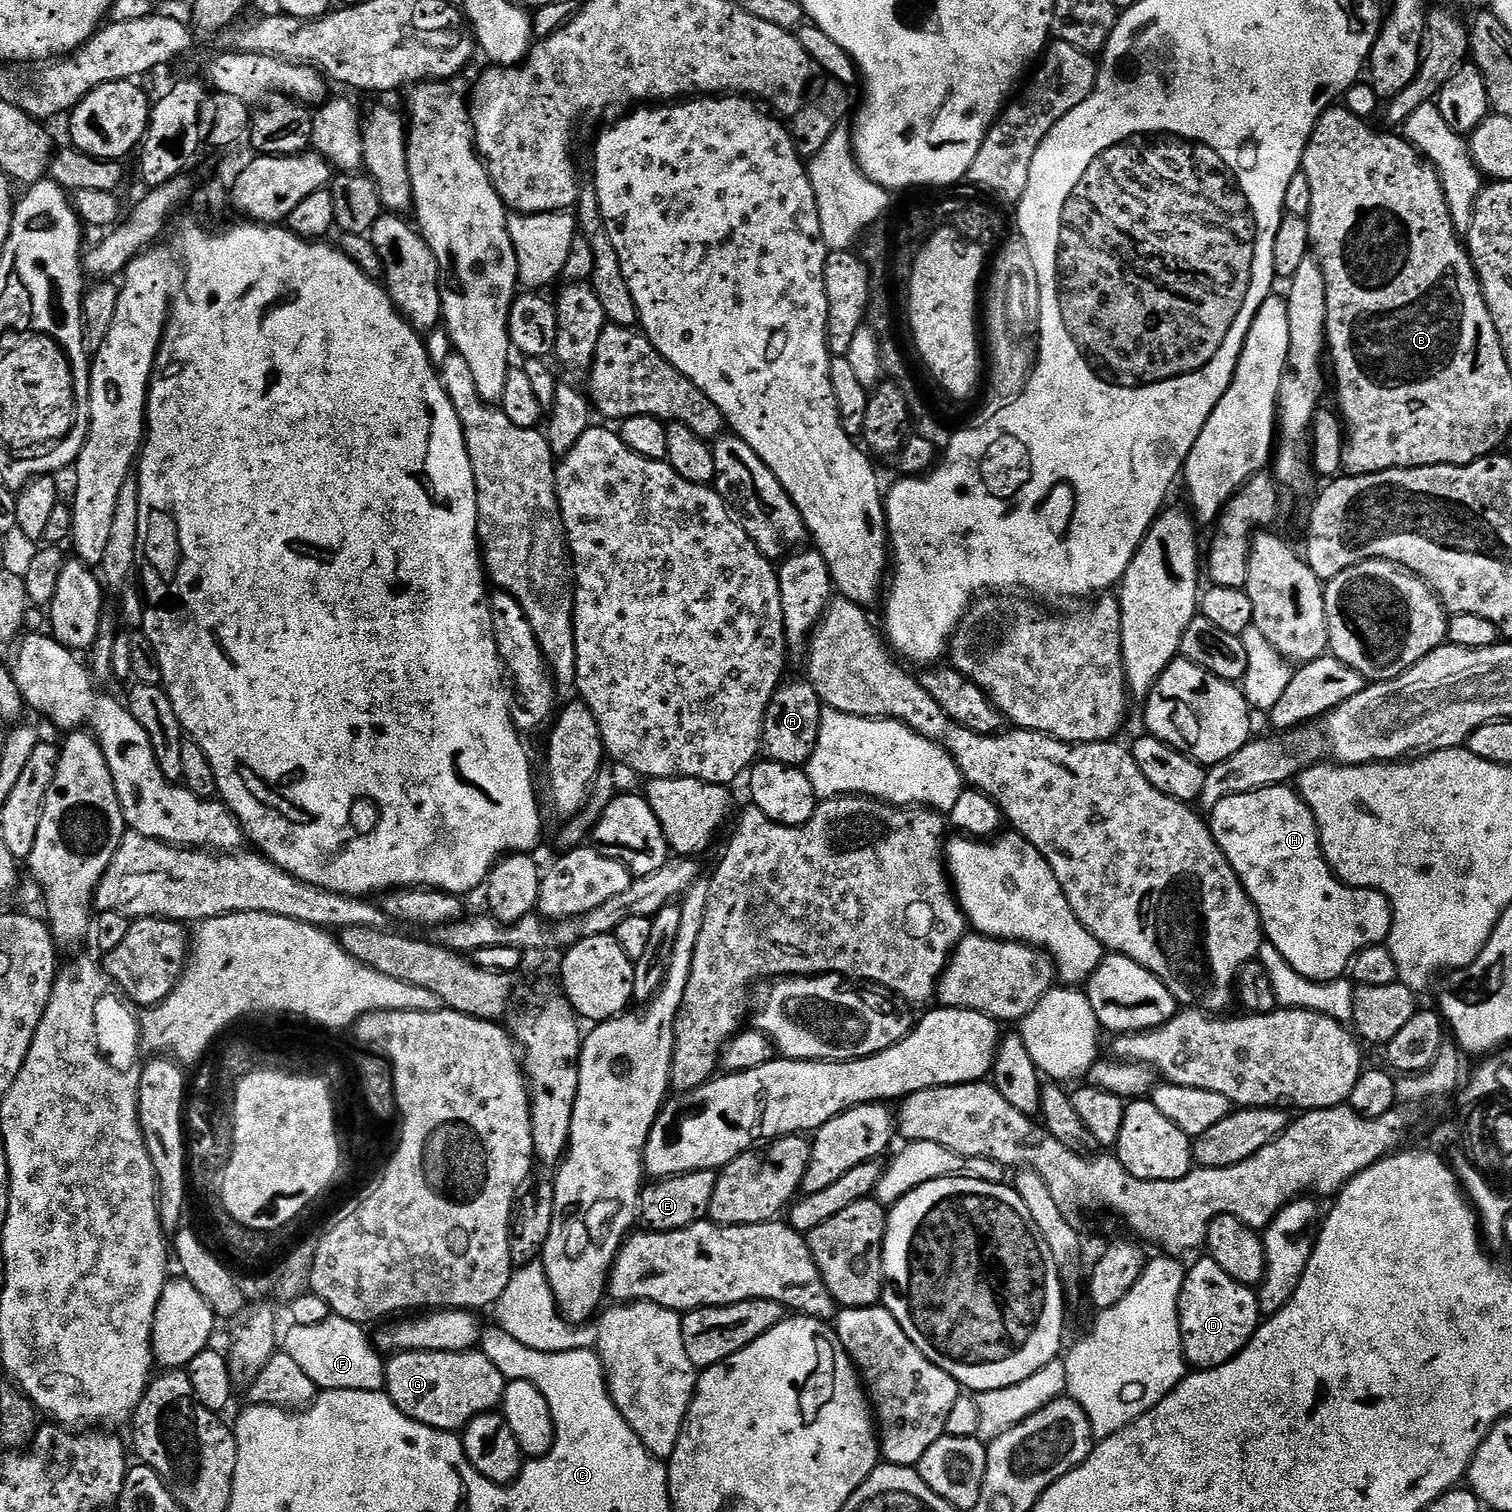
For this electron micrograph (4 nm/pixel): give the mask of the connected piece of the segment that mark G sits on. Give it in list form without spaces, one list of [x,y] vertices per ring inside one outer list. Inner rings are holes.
[[[410,1350],[409,1352],[397,1352],[387,1357],[384,1365],[386,1394],[414,1422],[422,1422],[431,1428],[437,1428],[443,1432],[459,1433],[478,1414],[495,1412],[500,1408],[504,1397],[504,1385],[506,1383],[503,1374],[486,1358],[486,1354],[479,1350],[466,1352],[423,1352],[422,1350]]]

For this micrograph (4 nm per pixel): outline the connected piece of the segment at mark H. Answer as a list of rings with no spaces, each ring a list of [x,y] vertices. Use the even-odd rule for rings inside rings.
[[[1276,784],[1273,788],[1259,788],[1253,792],[1243,792],[1242,794],[1234,794],[1230,798],[1222,798],[1222,802],[1218,802],[1210,809],[1210,827],[1222,854],[1226,854],[1230,866],[1234,866],[1234,874],[1238,874],[1246,894],[1254,902],[1258,914],[1264,922],[1264,935],[1267,943],[1273,944],[1278,950],[1278,954],[1282,954],[1282,958],[1286,958],[1286,962],[1290,962],[1290,966],[1294,966],[1294,970],[1298,970],[1298,974],[1302,974],[1308,980],[1321,982],[1341,979],[1349,971],[1352,959],[1359,952],[1387,941],[1392,929],[1391,904],[1381,892],[1376,892],[1373,888],[1352,888],[1337,878],[1332,867],[1326,862],[1323,850],[1320,849],[1320,827],[1316,825],[1316,819],[1310,806],[1302,799],[1295,787]]]

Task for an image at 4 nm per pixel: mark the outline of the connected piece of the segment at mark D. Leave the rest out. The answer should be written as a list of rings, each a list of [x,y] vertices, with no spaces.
[[[1203,1258],[1189,1267],[1180,1296],[1180,1326],[1185,1361],[1193,1369],[1217,1368],[1240,1353],[1262,1323],[1255,1291],[1239,1284],[1218,1262]]]

